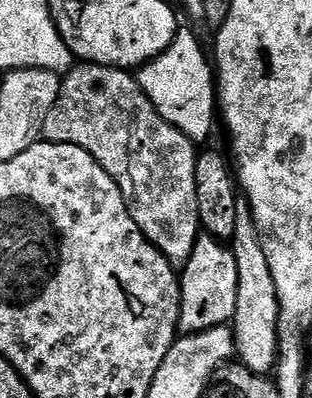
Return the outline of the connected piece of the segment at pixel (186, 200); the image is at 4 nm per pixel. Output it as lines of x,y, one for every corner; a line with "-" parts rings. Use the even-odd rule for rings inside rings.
73,64
72,70
63,74
60,94
54,107
50,107
50,115
46,115
42,137
46,141
82,147
82,151
89,153
118,183
134,223
138,223
150,244
174,267
187,263
194,243
202,235
198,191
194,187
198,145
154,111
154,103
146,99
146,91
142,91
139,80
131,72
109,65

